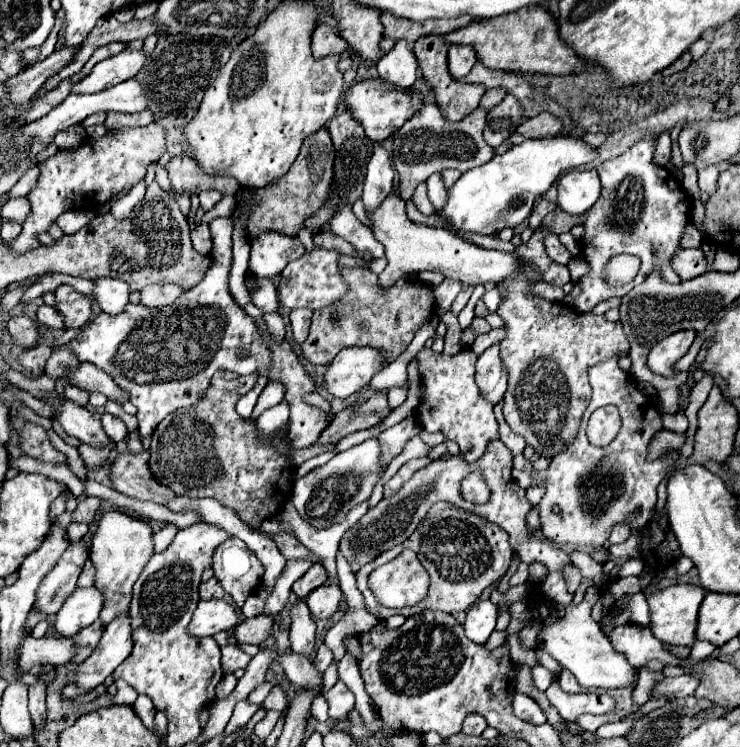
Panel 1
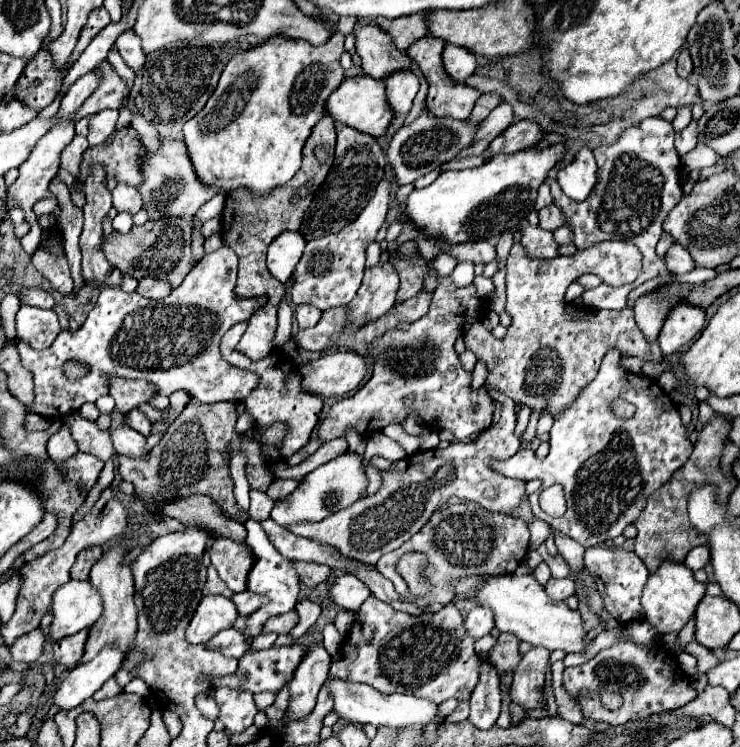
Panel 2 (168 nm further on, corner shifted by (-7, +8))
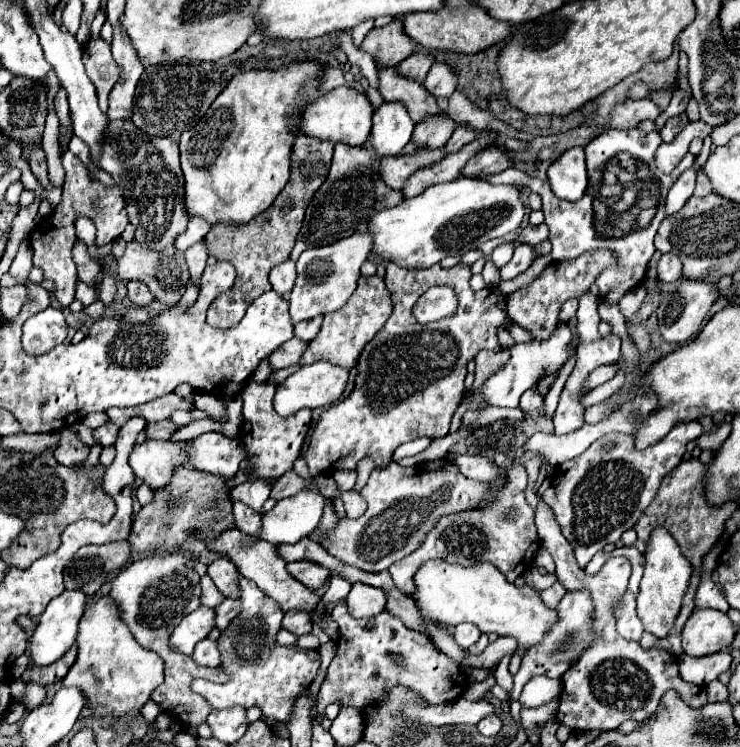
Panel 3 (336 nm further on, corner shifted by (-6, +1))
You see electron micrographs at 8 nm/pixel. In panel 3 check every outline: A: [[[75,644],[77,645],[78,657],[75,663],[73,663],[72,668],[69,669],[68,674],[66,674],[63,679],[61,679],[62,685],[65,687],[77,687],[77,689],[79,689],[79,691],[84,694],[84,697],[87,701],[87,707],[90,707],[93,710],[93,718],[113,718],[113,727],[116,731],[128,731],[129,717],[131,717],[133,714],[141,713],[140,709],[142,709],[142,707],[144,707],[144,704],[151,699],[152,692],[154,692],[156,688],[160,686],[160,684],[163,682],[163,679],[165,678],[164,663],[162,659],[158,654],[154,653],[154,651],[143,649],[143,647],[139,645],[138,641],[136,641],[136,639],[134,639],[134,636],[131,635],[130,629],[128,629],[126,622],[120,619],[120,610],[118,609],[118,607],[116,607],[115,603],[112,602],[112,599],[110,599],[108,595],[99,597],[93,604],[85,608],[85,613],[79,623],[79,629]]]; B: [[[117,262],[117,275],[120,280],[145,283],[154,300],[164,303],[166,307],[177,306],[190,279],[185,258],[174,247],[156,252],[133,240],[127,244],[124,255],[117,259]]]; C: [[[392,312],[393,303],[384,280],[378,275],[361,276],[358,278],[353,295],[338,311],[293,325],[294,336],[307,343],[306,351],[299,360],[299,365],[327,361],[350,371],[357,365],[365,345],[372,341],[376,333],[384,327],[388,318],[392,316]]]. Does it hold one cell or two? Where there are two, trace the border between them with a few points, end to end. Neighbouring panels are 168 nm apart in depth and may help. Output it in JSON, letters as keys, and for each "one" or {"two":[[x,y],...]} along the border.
{"A":"one","B":"one","C":{"two":[[323,316],[318,332],[307,343]]}}

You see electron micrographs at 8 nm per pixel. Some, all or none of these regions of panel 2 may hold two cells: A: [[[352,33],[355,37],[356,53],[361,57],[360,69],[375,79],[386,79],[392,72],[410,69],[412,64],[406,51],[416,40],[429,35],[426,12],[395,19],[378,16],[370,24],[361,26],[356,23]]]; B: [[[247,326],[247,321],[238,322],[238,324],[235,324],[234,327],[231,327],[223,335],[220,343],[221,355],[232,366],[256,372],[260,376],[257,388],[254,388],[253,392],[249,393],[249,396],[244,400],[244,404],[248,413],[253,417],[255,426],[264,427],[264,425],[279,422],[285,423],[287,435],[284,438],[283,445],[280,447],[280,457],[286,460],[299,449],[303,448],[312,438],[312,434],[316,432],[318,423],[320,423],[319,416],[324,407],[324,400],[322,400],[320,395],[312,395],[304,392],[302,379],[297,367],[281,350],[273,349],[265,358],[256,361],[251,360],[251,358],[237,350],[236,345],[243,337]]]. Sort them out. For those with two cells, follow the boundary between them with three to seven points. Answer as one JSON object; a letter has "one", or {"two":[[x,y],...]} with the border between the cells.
{"A":{"two":[[374,20],[390,36],[394,45],[405,53]]},"B":"one"}

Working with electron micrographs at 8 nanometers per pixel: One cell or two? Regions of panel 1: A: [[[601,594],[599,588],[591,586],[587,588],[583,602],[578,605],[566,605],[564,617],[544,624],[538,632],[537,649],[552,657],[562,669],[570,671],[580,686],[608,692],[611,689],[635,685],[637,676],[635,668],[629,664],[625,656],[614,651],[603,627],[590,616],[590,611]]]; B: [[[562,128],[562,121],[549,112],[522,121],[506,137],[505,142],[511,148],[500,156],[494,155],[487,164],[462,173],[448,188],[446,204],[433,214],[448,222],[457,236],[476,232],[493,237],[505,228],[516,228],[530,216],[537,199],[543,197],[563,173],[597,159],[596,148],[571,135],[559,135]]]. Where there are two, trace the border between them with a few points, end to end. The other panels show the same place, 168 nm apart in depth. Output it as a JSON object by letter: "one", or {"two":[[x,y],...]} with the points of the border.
{"A":"one","B":{"two":[[558,135],[528,138],[510,146]]}}

